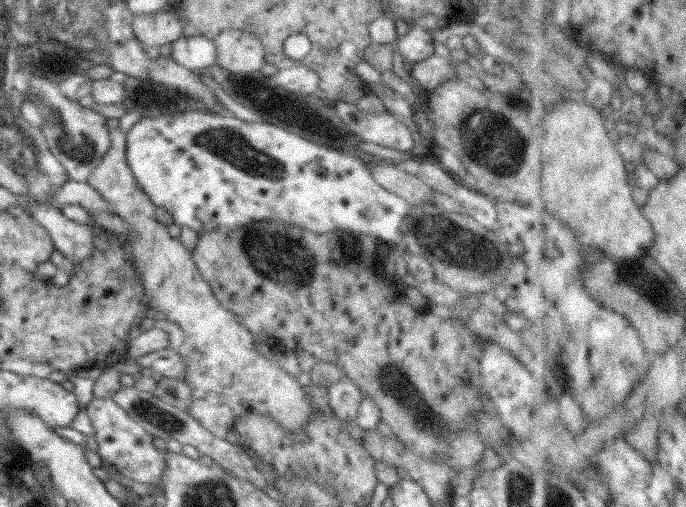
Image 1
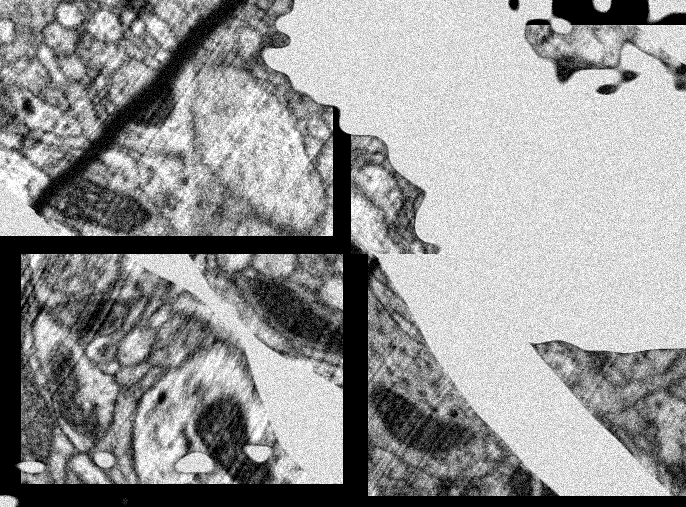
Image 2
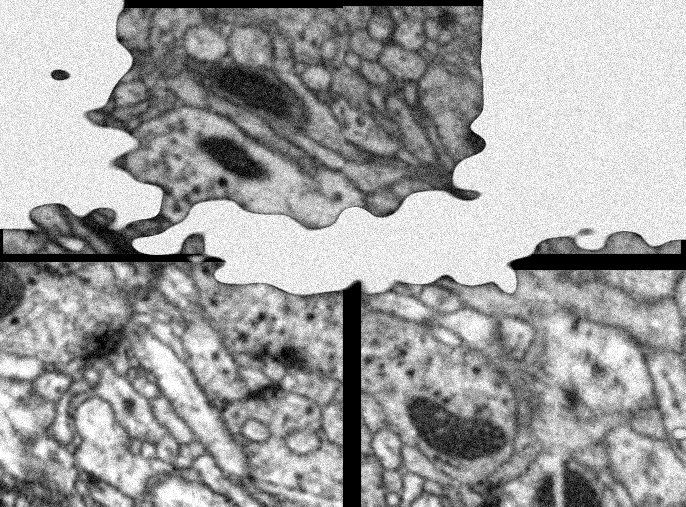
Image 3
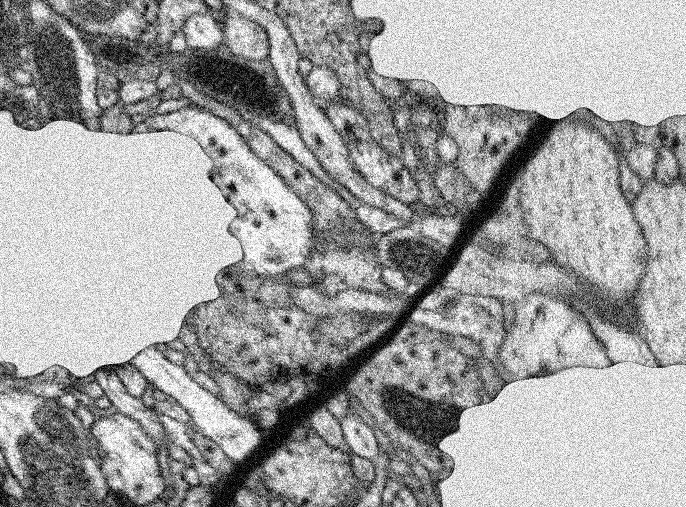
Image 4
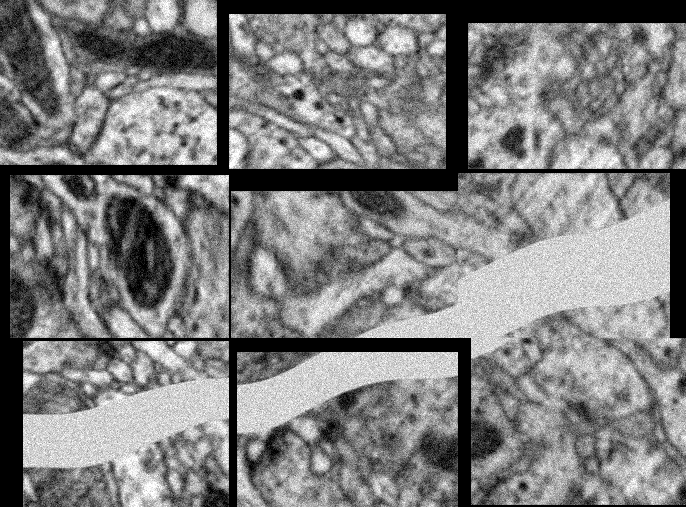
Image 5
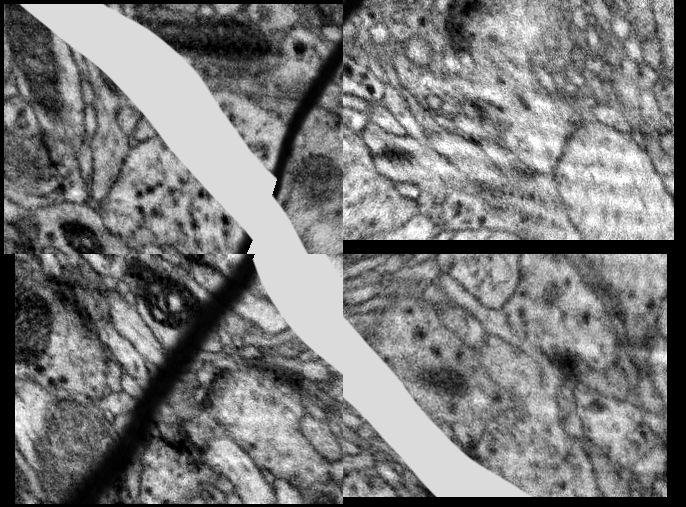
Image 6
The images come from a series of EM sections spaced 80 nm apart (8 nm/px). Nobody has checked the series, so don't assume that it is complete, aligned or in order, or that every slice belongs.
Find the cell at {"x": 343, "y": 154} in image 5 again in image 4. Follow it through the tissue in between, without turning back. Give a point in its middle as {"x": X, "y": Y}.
{"x": 312, "y": 124}

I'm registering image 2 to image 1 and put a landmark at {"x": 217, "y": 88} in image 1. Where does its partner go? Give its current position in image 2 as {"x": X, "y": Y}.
{"x": 253, "y": 299}

